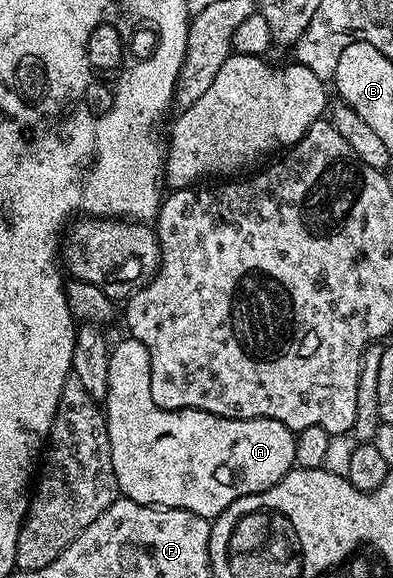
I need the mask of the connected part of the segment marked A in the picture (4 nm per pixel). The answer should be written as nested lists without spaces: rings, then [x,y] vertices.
[[[125,338],[110,349],[110,361],[108,362],[108,394],[104,401],[104,411],[106,413],[106,425],[108,426],[108,438],[112,446],[112,470],[116,470],[116,482],[118,491],[125,499],[141,504],[152,504],[155,508],[179,508],[188,510],[192,514],[200,514],[207,518],[213,518],[223,512],[232,502],[236,502],[241,496],[256,494],[276,486],[280,478],[284,478],[295,467],[296,442],[295,433],[290,431],[288,426],[284,426],[275,420],[268,418],[252,418],[251,420],[233,420],[217,416],[211,412],[201,412],[195,408],[181,408],[177,412],[167,412],[160,406],[152,402],[152,386],[150,385],[150,357],[146,355],[146,348],[141,342],[133,338]]]

